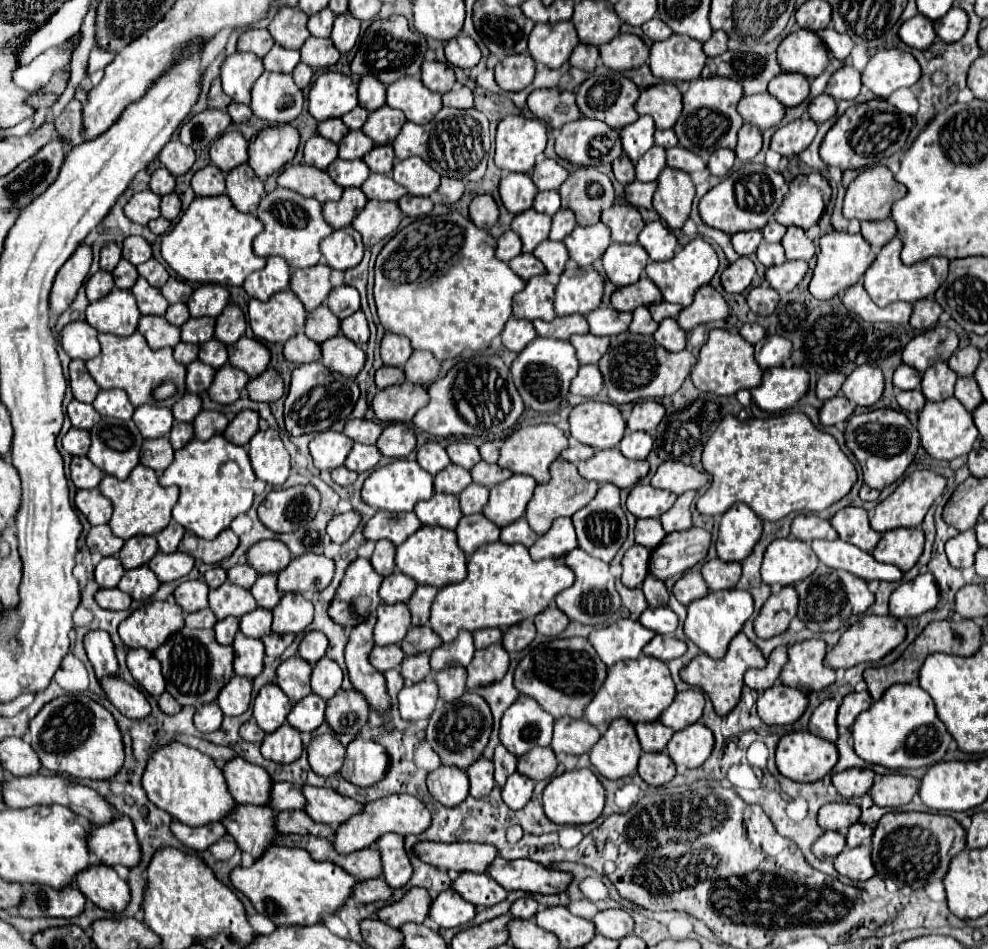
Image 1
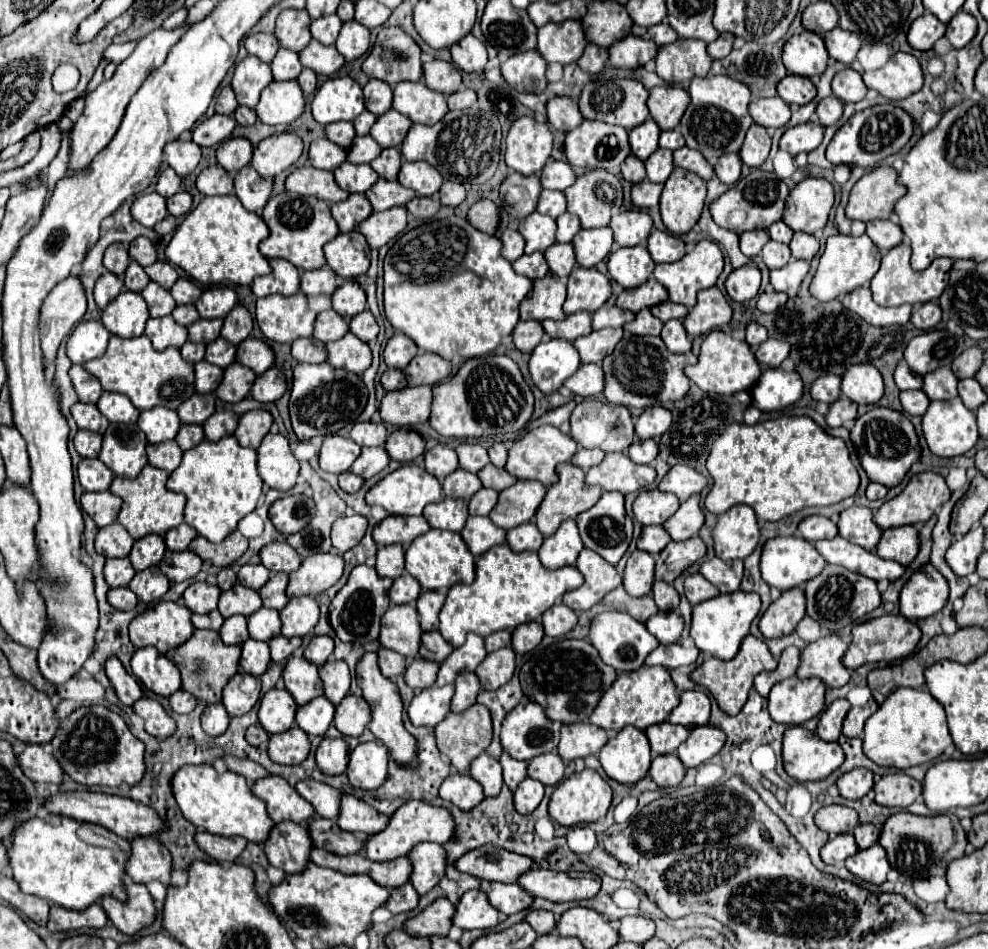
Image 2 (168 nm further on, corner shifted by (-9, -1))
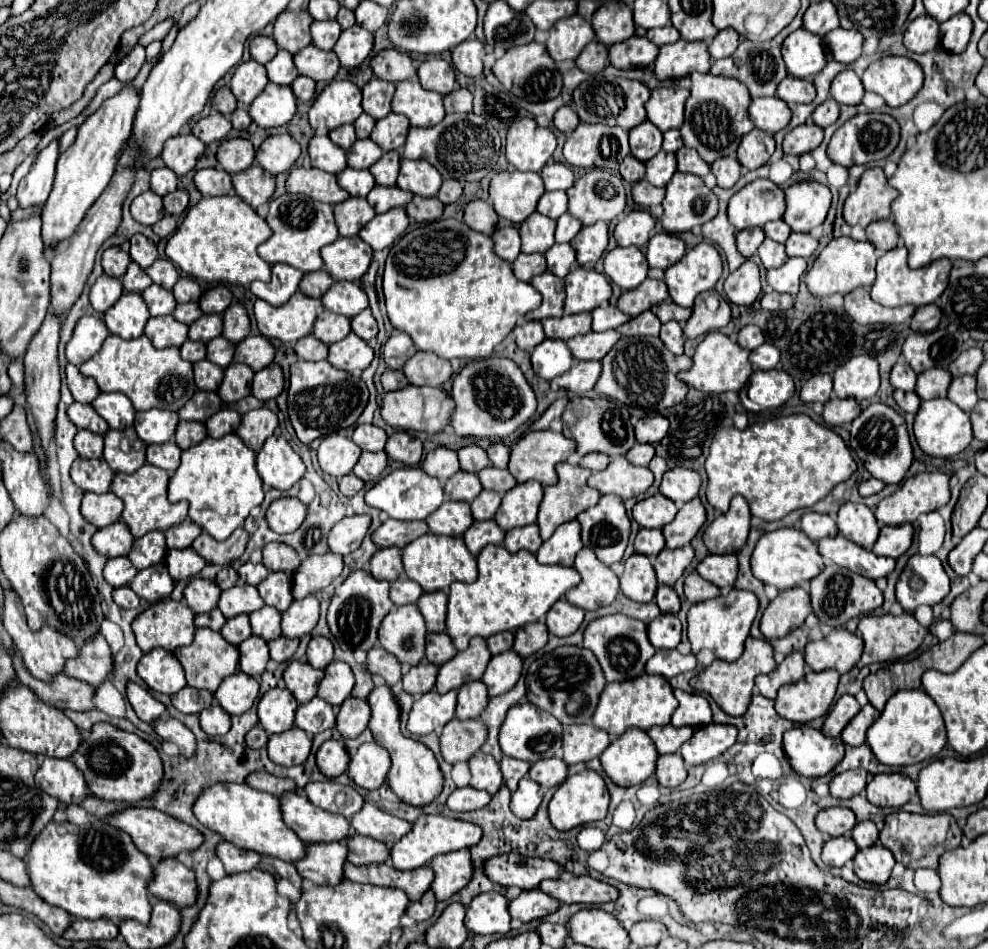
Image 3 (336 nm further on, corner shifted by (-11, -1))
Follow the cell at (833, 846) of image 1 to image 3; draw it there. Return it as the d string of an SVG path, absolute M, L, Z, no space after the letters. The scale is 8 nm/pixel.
M830 837L822 849L822 861L826 865L842 867L858 853L858 845L850 837Z

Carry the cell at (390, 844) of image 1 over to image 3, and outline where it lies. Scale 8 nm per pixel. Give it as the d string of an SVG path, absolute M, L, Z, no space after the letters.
M458 849L456 853L442 853L430 861L430 867L436 873L430 889L436 899L450 899L472 879L472 863L468 849Z

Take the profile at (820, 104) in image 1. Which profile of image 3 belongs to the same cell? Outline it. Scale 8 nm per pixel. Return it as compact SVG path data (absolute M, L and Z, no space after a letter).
M828 97L824 103L820 103L816 107L816 111L812 113L812 119L818 127L824 129L824 127L832 125L838 119L838 115L840 115L840 105L832 97Z

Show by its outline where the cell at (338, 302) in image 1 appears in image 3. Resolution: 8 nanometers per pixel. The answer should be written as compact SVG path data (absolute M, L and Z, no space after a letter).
M336 281L324 295L322 295L322 305L324 309L344 315L344 317L354 317L360 311L368 307L368 297L362 291L358 283L352 281Z

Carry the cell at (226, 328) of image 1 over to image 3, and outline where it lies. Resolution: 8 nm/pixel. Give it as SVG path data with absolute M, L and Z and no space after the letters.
M238 303L230 305L224 311L222 319L224 319L224 331L222 331L222 335L228 341L240 343L244 337L250 335L250 317L248 317L248 313L246 313L246 309L242 305L238 305Z

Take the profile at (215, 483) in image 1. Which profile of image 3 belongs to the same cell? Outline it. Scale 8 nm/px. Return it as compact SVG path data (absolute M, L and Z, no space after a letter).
M234 433L220 439L206 437L198 445L182 451L182 463L168 485L168 499L172 503L186 499L190 503L188 517L216 541L224 541L234 529L242 527L250 511L264 501L254 457L254 451Z

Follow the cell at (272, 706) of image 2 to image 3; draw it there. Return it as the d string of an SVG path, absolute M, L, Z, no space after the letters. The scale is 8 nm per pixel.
M270 689L258 701L258 719L268 735L284 733L294 725L298 701L288 689Z

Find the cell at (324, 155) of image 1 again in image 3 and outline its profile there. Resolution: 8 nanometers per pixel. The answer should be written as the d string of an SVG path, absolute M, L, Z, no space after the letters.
M314 135L308 147L308 155L312 161L312 167L328 171L328 173L340 173L346 169L346 151L336 147L330 137L318 137Z

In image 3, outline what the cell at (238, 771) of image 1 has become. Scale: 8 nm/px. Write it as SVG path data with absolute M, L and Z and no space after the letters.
M288 791L278 797L284 823L296 831L304 843L312 841L344 841L350 833L348 819L328 813L310 803L304 793Z

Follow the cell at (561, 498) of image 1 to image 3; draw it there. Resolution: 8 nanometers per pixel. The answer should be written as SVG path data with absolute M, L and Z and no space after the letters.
M560 463L556 467L558 471L558 483L552 485L552 487L544 487L544 499L540 503L540 511L538 511L538 527L540 527L540 537L546 541L558 525L566 523L566 521L572 521L576 519L578 513L582 513L584 509L592 507L598 503L600 499L600 493L592 487L588 487L588 477L592 471L580 467L580 465L570 465L570 463Z

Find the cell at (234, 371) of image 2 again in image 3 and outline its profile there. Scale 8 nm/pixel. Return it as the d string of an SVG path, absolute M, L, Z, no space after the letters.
M230 363L224 371L224 381L218 389L218 395L226 403L236 403L250 395L254 371L244 363Z

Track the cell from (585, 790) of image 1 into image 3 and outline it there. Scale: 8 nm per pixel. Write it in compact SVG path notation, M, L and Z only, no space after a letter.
M586 769L582 773L566 777L566 781L556 789L556 793L548 805L548 815L550 815L552 825L558 831L568 831L568 829L574 829L574 827L580 827L586 823L602 821L608 813L608 803L610 803L610 793L608 793L604 779L596 771Z

